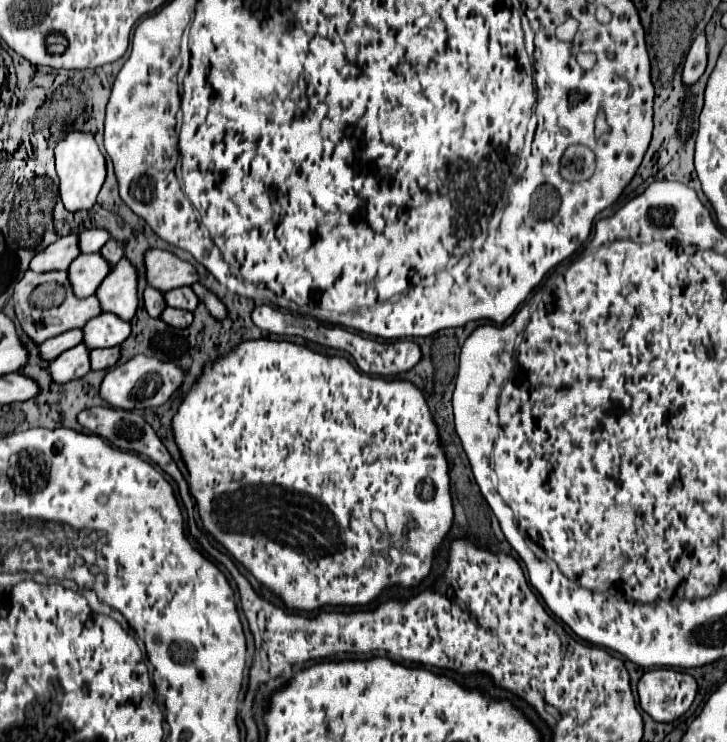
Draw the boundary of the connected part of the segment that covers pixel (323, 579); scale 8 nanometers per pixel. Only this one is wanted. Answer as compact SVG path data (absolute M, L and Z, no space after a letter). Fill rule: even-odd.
M287 340L246 341L232 349L226 357L206 365L204 375L184 397L176 417L172 419L172 429L190 473L188 483L198 501L204 529L214 535L262 585L274 591L292 609L312 611L322 605L368 605L388 585L414 587L430 573L434 553L444 535L450 531L454 511L448 489L448 461L444 449L440 447L438 429L430 409L422 393L410 381L386 381L382 377L370 377L358 371L344 357L326 357L304 344ZM374 509L386 515L388 533L382 533L372 523L370 513Z

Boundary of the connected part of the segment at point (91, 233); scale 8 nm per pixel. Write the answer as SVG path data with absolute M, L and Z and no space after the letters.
M86 229L84 233L80 233L80 249L82 253L96 253L108 239L110 233L106 233L106 229Z

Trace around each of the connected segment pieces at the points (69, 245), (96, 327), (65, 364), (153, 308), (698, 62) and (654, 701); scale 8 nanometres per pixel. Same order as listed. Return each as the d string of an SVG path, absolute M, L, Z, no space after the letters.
M66 235L48 245L44 251L40 251L32 263L30 269L36 273L44 271L64 271L70 267L70 263L80 255L78 249L78 235Z
M102 313L84 325L84 343L90 349L114 347L126 341L130 331L132 331L130 321L118 319L118 315L114 313Z
M82 343L58 355L50 363L50 373L56 383L68 383L72 379L80 379L88 371L90 371L90 349L86 349L86 345Z
M146 287L146 291L144 291L144 305L146 305L146 311L150 313L150 317L160 317L162 311L166 309L164 295L158 289L154 289L154 287Z
M700 33L700 35L694 39L694 43L692 43L692 47L690 47L688 55L686 55L686 63L684 63L682 81L684 81L686 85L696 83L696 81L702 77L704 69L706 69L706 61L708 61L708 45L706 45L706 35L704 35L704 33Z
M652 669L638 683L640 707L660 723L670 723L684 715L696 697L694 677L674 669Z

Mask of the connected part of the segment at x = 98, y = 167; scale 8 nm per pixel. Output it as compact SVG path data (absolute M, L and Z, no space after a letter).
M70 131L58 145L54 147L56 171L60 177L60 199L68 211L90 209L96 203L98 191L106 179L106 159L100 153L96 139L86 131Z

